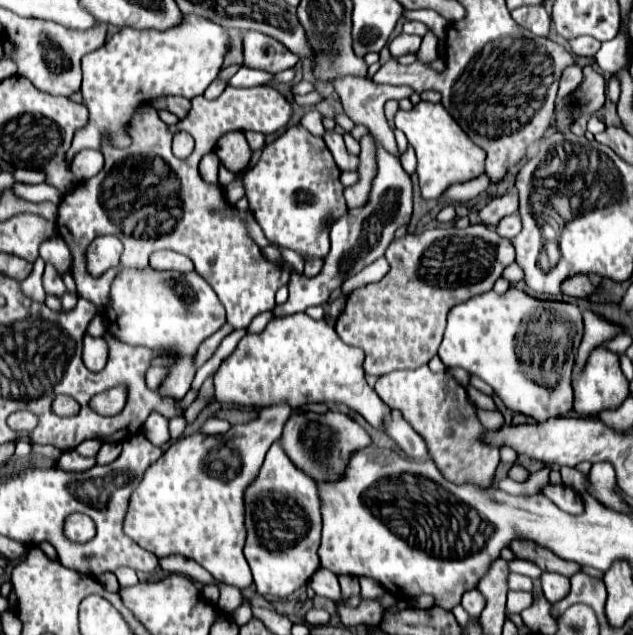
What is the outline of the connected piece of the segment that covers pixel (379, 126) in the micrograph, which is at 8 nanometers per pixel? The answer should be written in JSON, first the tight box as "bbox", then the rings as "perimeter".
{"bbox":[333,76,413,158],"perimeter":[[[353,76],[335,80],[333,86],[335,86],[335,92],[339,94],[339,98],[343,100],[341,104],[343,104],[345,112],[347,112],[347,116],[355,124],[365,124],[371,130],[371,134],[381,142],[381,146],[385,146],[385,150],[389,150],[389,154],[393,154],[395,158],[401,158],[401,152],[399,152],[397,142],[395,142],[395,134],[388,125],[383,106],[391,98],[395,98],[395,100],[409,98],[413,94],[413,88],[411,86],[381,86],[381,84],[375,84],[369,78],[353,78]]]}

